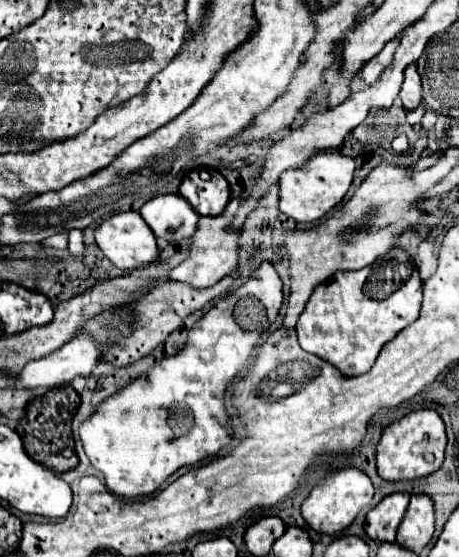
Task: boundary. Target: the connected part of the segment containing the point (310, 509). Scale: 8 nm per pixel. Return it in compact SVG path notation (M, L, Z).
M342 468L342 470L336 470L336 472L328 474L324 480L320 480L312 488L308 498L302 502L302 516L306 518L310 528L314 528L316 532L338 534L338 532L342 532L344 528L348 528L352 524L352 520L356 518L356 514L364 506L370 504L372 496L374 496L374 486L362 470Z

